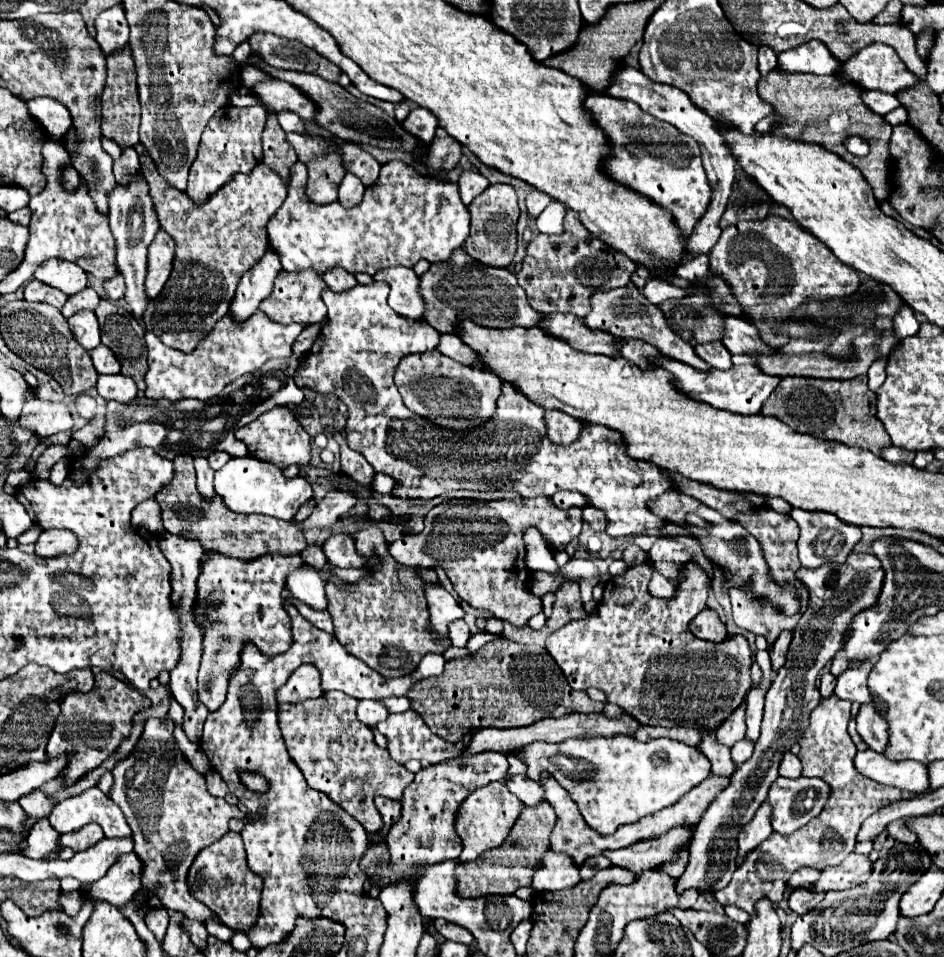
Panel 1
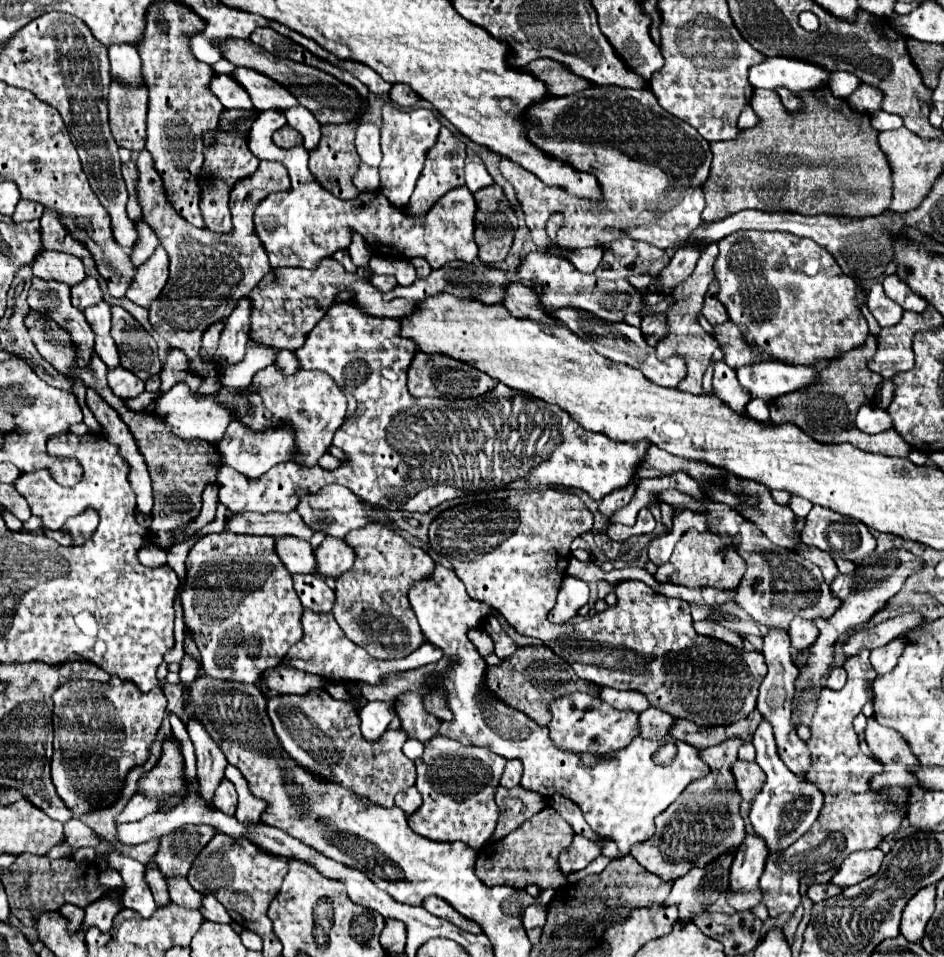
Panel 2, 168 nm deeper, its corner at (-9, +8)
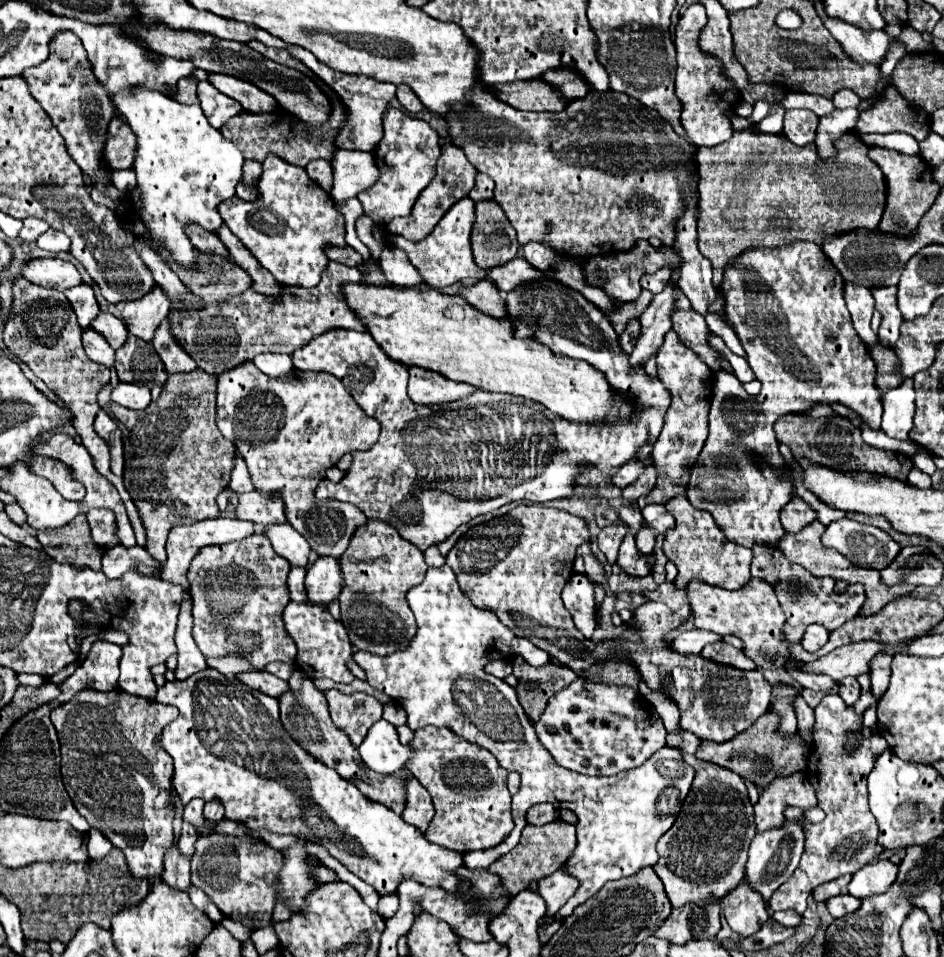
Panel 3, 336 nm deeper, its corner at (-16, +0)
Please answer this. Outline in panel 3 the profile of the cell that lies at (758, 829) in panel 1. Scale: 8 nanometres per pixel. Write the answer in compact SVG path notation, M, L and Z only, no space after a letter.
M738 884L728 896L722 898L722 912L728 926L738 936L752 936L770 918L768 908L760 894L752 892L748 884Z

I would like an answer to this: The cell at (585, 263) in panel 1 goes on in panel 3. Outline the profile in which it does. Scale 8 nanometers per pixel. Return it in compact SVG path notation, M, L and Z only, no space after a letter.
M664 266L664 268L660 268L656 274L652 274L652 276L644 276L644 278L642 278L642 288L650 290L652 294L662 292L664 286L670 282L670 276L672 276L672 270L670 270L668 266Z

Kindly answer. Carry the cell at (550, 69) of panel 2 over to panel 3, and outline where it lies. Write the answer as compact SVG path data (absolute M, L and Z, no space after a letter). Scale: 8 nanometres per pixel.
M518 80L500 86L492 86L496 98L510 104L516 110L530 110L530 112L560 112L568 106L562 100L560 92L544 84L542 80Z

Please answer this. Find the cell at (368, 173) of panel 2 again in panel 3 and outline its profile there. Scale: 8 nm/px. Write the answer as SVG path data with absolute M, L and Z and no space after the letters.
M336 150L330 166L334 172L334 190L330 194L334 202L344 202L378 180L378 168L370 152Z

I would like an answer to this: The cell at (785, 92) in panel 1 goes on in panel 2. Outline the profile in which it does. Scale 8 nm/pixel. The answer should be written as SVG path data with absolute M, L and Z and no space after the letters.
M757 88L751 98L751 108L761 122L755 128L743 130L743 134L735 140L711 144L713 162L709 180L705 184L707 206L701 214L703 222L717 222L745 208L767 212L785 210L805 216L843 212L855 218L879 216L889 208L893 196L893 172L889 168L889 160L885 160L885 154L881 154L877 144L879 132L871 126L871 118L853 112L847 100L833 96L829 88L801 90L795 92L795 96L801 100L803 108L799 112L787 112L775 90Z

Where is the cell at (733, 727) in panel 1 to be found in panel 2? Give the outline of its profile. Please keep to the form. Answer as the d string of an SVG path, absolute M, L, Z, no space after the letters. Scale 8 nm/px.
M729 738L725 744L701 750L701 758L713 772L691 782L677 802L673 802L665 812L657 816L653 842L645 840L631 848L631 854L645 870L657 872L657 876L663 880L677 880L685 876L693 866L705 866L717 856L739 848L745 838L745 822L739 814L739 794L735 790L731 766L737 760L738 749L742 744L741 738Z

